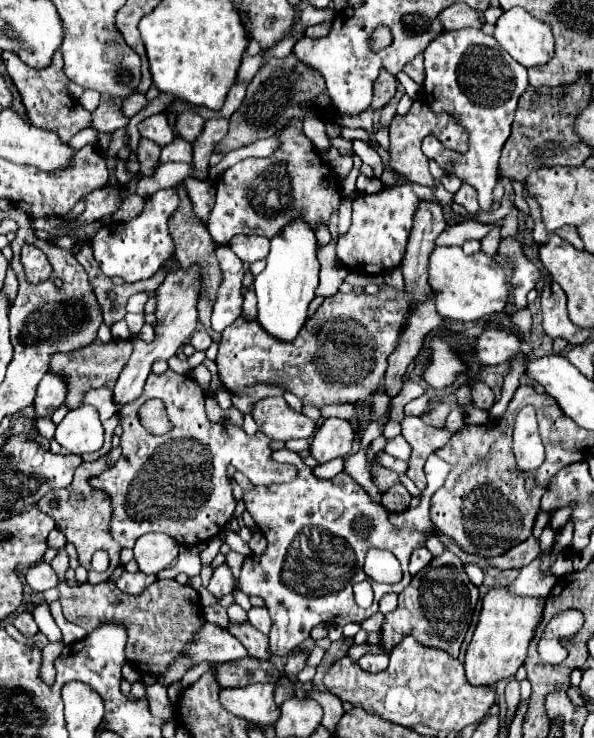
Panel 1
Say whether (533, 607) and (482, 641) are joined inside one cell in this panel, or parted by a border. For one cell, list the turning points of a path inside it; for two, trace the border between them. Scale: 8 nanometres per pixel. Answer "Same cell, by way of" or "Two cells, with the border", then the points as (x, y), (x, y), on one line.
Same cell, by way of (504, 624)

